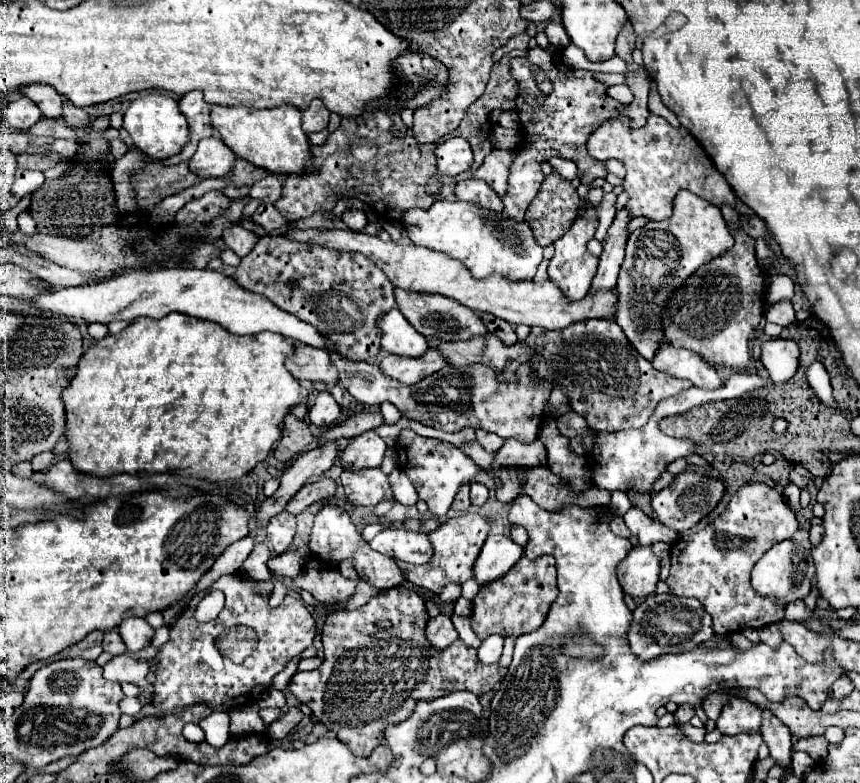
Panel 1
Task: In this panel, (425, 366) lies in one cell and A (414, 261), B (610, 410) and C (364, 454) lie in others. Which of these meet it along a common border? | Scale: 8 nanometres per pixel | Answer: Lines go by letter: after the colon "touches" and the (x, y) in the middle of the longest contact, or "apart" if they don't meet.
A: apart
B: touches (441, 353)
C: apart

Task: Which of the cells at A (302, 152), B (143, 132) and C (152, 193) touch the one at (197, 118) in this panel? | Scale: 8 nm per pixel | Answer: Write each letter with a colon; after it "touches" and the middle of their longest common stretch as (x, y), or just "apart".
A: touches (210, 121)
B: touches (188, 130)
C: touches (173, 165)

